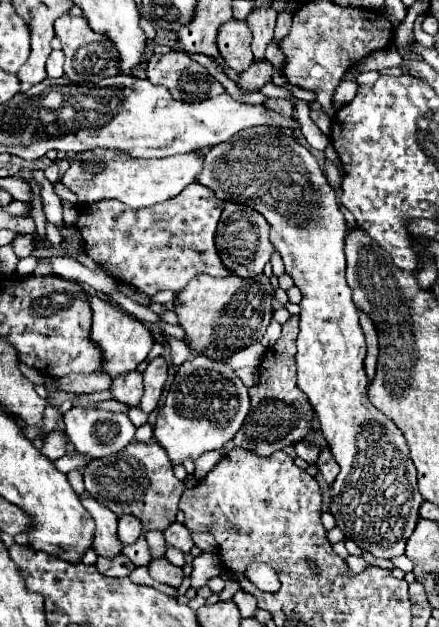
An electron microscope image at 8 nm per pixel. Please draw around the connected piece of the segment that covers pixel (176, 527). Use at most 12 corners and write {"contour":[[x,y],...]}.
{"contour":[[180,522],[164,530],[168,546],[188,554],[194,546],[190,530]]}

